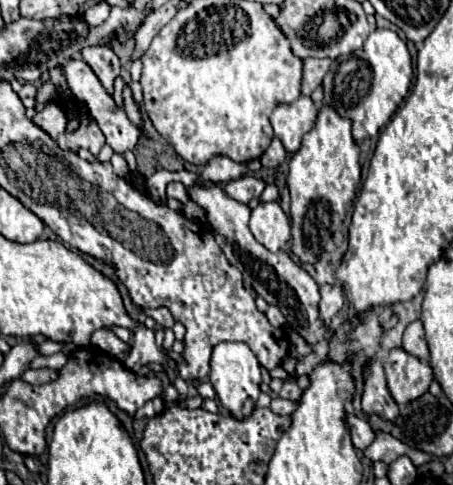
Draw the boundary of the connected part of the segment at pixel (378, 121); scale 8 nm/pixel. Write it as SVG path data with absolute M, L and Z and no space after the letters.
M377 28L365 40L361 52L341 56L335 62L337 68L329 68L323 80L325 104L331 106L341 118L351 120L353 140L355 144L361 144L365 138L375 138L379 134L379 130L391 120L391 116L407 96L413 78L411 54L395 32Z

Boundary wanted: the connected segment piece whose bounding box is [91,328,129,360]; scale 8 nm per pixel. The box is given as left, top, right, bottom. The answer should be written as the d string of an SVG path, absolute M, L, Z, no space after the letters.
M101 328L101 330L93 332L91 344L97 346L97 348L101 348L101 350L105 350L105 352L109 352L109 354L113 354L115 358L121 358L121 360L125 360L125 356L129 354L129 344L123 342L123 340L119 340L119 338L117 338L111 330L107 330L107 328Z

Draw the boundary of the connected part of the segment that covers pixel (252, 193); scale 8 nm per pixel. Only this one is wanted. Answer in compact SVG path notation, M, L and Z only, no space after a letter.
M241 176L241 178L237 178L237 180L227 182L227 184L223 186L223 190L225 190L231 198L235 198L237 202L249 202L249 200L257 198L257 196L263 192L265 186L265 182L259 180L259 178Z

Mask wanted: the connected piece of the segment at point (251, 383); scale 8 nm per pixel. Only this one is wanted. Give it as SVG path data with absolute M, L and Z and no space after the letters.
M219 342L211 354L211 372L209 380L217 392L217 400L225 406L235 418L246 418L255 408L255 400L261 394L261 364L245 342Z

